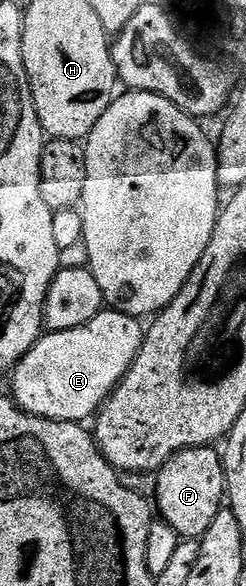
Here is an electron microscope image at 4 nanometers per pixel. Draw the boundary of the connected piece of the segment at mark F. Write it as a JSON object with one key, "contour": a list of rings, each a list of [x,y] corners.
{"contour":[[[214,447],[201,449],[181,449],[164,462],[157,470],[156,491],[153,500],[156,502],[156,513],[168,527],[182,539],[200,539],[212,527],[212,519],[224,508],[226,497],[226,470],[222,468],[219,450]]]}

